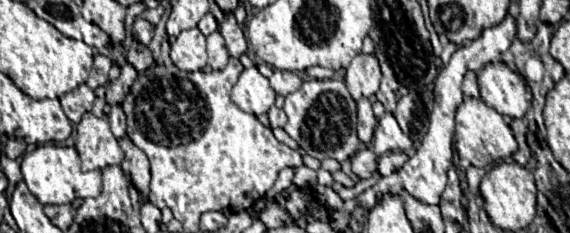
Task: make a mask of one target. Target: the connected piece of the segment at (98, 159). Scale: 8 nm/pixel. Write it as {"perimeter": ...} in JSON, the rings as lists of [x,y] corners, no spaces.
{"perimeter":[[[86,112],[78,124],[76,152],[82,160],[84,172],[118,166],[124,160],[124,152],[110,132],[110,122],[96,118],[90,112]]]}

